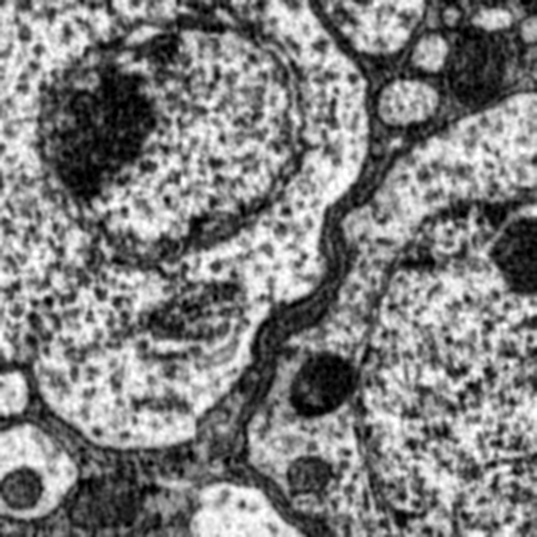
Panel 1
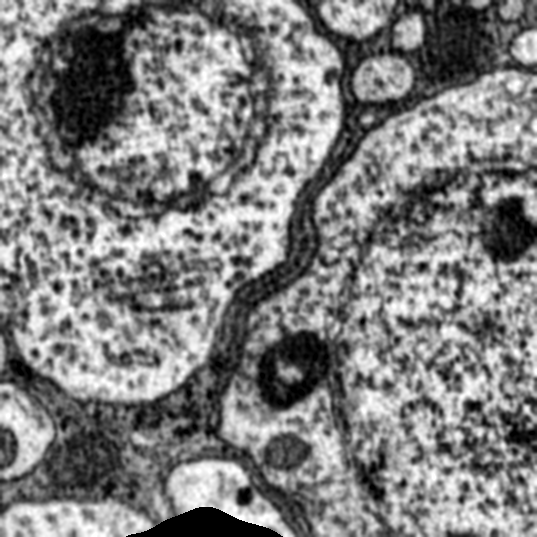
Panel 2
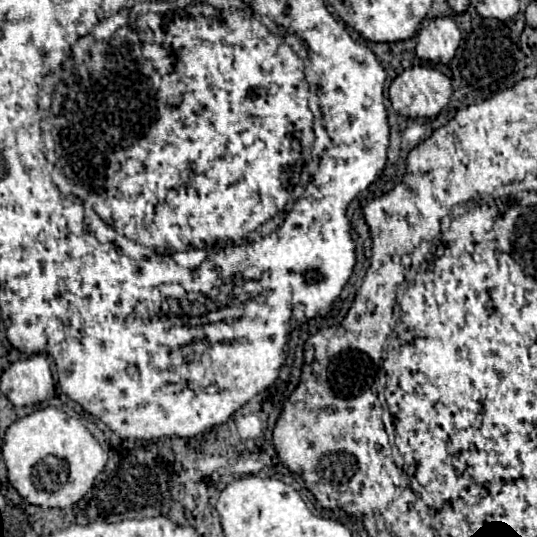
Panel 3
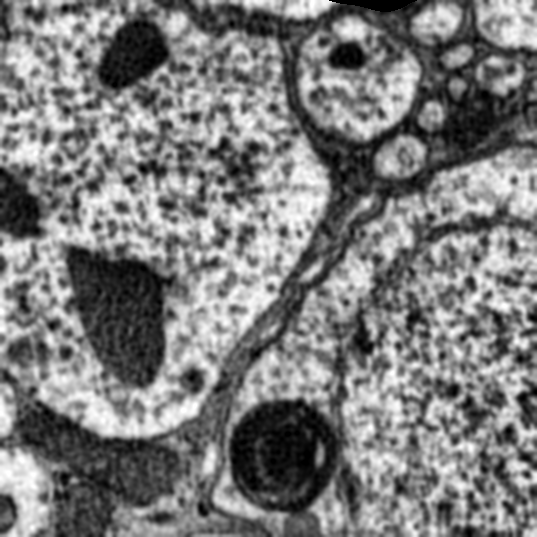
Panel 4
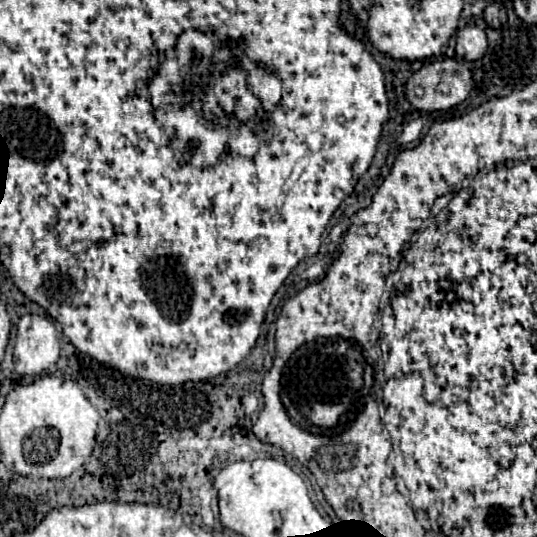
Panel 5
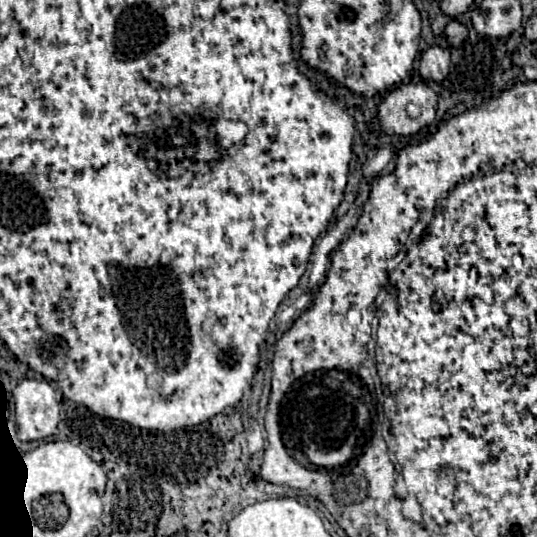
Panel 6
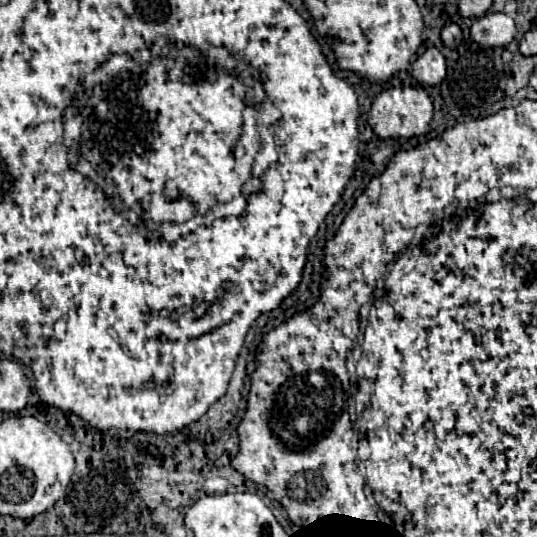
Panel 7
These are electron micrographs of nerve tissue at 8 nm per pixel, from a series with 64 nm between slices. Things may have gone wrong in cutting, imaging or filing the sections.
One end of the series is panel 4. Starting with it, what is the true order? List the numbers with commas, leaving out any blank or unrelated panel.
4, 6, 5, 7, 2, 1, 3

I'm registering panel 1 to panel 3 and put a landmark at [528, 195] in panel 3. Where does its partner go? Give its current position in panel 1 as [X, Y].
[513, 210]

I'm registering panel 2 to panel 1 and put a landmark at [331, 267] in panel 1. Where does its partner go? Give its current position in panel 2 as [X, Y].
[310, 243]

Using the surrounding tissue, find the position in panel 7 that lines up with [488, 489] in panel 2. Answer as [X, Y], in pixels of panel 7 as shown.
[509, 522]

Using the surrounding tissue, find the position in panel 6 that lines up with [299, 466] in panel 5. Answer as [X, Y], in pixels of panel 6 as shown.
[311, 501]

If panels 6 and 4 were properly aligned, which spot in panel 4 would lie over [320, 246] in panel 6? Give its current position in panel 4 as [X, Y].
[297, 280]

